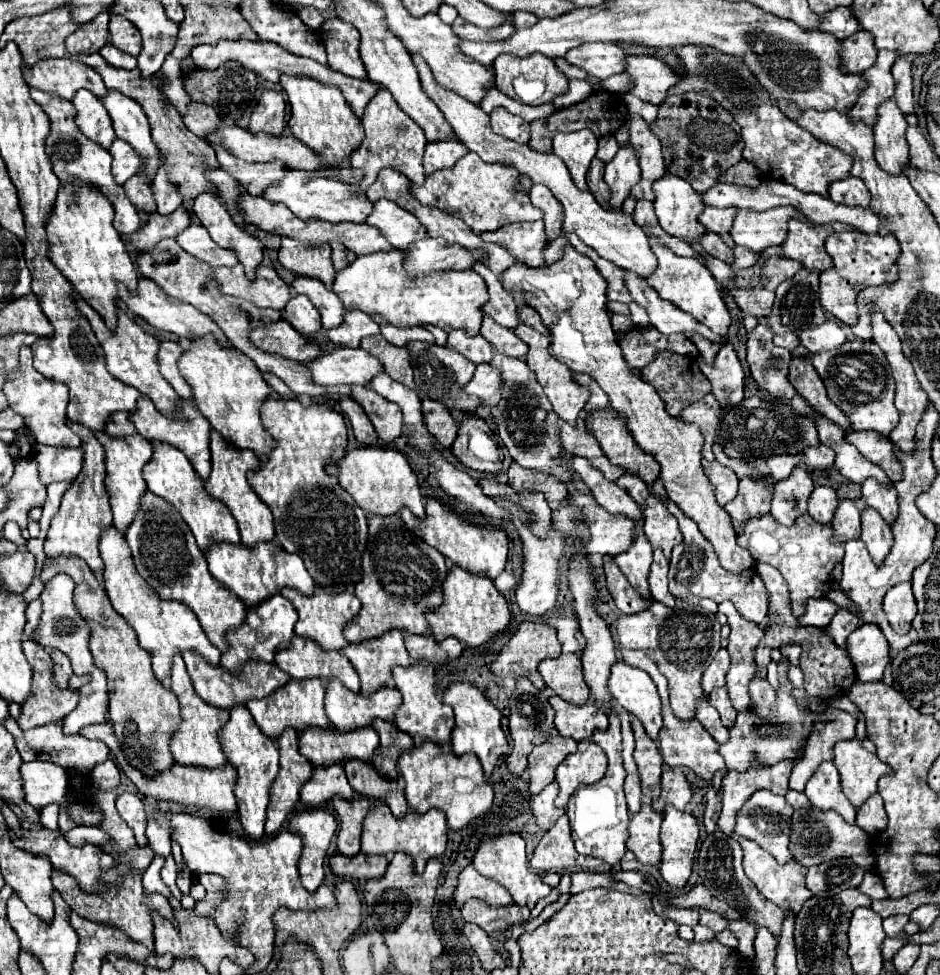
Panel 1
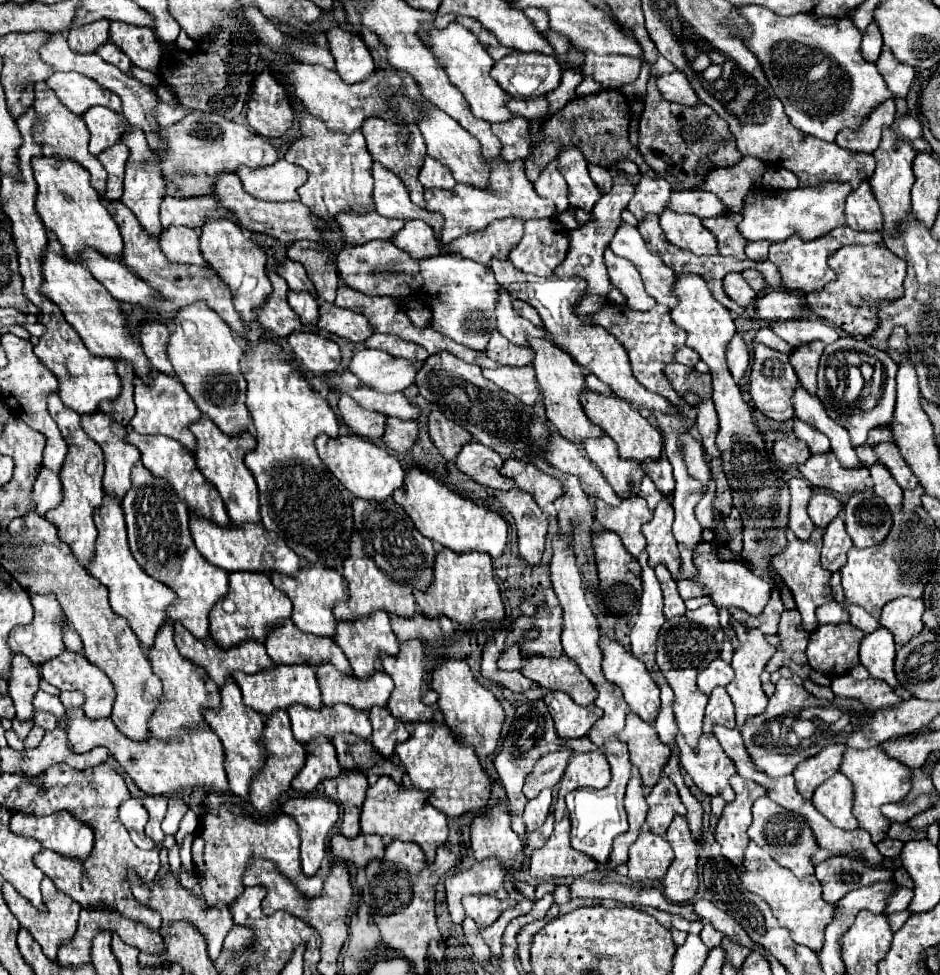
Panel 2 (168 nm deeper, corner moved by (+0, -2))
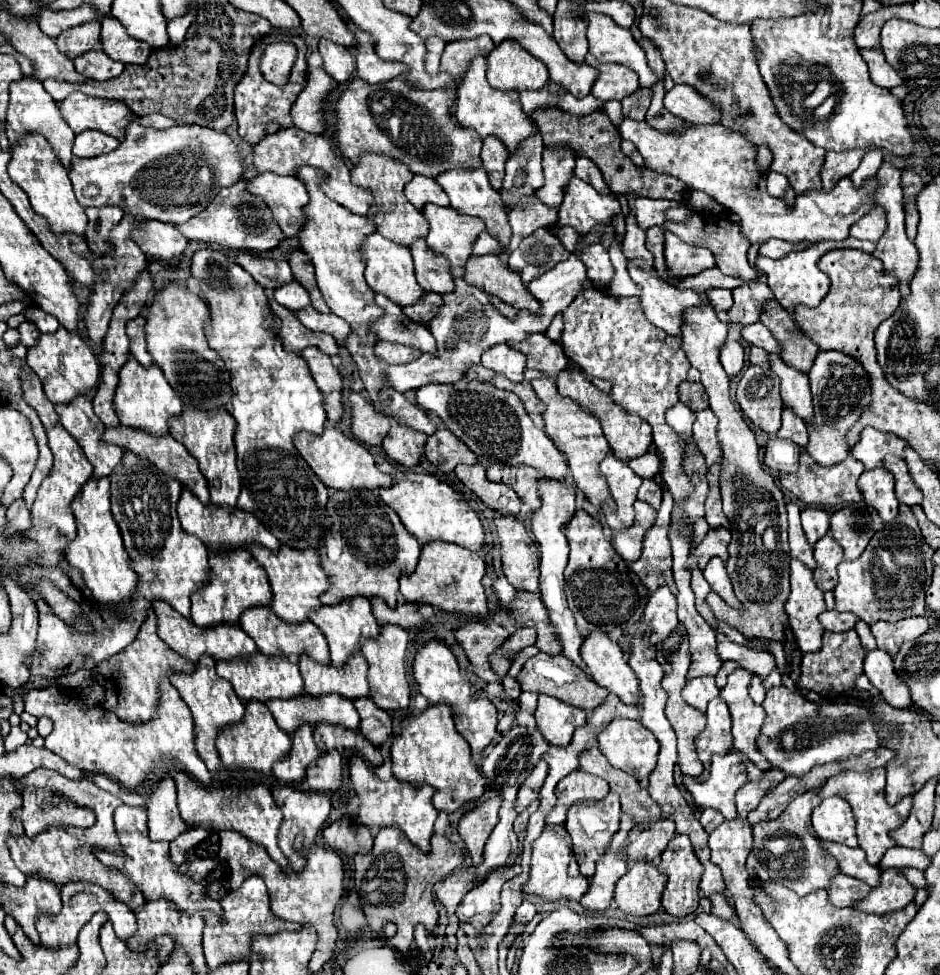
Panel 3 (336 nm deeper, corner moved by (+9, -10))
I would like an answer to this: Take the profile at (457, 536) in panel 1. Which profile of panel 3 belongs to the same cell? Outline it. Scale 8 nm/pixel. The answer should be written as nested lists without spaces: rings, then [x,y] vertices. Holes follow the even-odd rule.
[[[377,458],[377,466],[393,478],[393,484],[389,488],[379,490],[383,502],[399,514],[405,528],[421,544],[429,540],[443,540],[443,542],[459,544],[473,552],[479,552],[485,546],[485,534],[483,534],[479,516],[473,510],[469,510],[467,502],[461,500],[461,496],[449,484],[437,480],[431,474],[415,474],[407,470],[405,472],[397,470],[385,458]]]

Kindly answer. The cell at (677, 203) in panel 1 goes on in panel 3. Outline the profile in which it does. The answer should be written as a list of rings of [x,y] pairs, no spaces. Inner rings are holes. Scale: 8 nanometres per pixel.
[[[671,232],[665,234],[665,262],[671,276],[675,278],[697,276],[703,270],[715,266],[713,254],[707,248],[691,246]]]

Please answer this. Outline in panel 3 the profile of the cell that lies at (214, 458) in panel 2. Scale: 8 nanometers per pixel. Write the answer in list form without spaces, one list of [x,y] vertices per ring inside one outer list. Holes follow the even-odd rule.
[[[185,406],[179,416],[173,416],[169,420],[169,434],[185,444],[185,448],[199,460],[199,468],[203,476],[207,478],[209,492],[211,492],[211,502],[217,506],[235,506],[237,496],[241,490],[241,478],[235,466],[235,444],[233,444],[233,434],[235,434],[235,420],[225,408],[215,408],[215,410],[197,410],[193,406]]]

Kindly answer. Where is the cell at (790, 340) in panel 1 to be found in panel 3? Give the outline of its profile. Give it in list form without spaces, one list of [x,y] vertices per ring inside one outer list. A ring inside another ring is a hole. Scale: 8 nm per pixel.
[[[751,346],[751,354],[749,354],[751,364],[757,364],[761,368],[769,368],[769,352],[763,352],[763,348]]]

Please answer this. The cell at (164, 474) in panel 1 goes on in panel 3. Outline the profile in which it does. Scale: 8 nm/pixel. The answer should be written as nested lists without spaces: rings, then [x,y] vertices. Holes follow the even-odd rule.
[[[119,424],[117,428],[105,428],[103,432],[103,440],[105,442],[111,442],[111,444],[117,444],[121,446],[123,450],[131,450],[135,452],[137,456],[143,456],[147,460],[151,460],[151,464],[155,464],[159,470],[163,470],[165,474],[169,476],[175,476],[183,486],[187,486],[203,504],[209,504],[209,488],[207,488],[207,480],[205,476],[201,474],[199,466],[197,466],[197,460],[187,452],[187,448],[177,442],[175,438],[171,438],[169,434],[167,436],[153,436],[149,432],[143,432],[139,428],[127,428],[123,424]]]

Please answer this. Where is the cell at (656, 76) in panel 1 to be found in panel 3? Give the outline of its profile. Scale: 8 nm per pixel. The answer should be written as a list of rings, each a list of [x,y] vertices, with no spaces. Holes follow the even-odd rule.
[[[673,86],[665,94],[665,108],[689,124],[719,124],[721,110],[691,86]]]

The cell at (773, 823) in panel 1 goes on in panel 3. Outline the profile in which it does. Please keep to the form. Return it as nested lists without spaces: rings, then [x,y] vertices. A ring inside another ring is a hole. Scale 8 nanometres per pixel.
[[[817,790],[805,792],[803,796],[797,796],[783,810],[783,814],[777,820],[767,822],[763,826],[761,824],[753,826],[753,850],[757,852],[755,844],[757,844],[757,840],[761,840],[763,848],[767,848],[767,852],[771,852],[771,856],[767,856],[769,860],[761,860],[761,864],[769,870],[769,876],[775,882],[785,884],[799,896],[807,896],[819,888],[827,890],[833,876],[839,872],[837,860],[821,846],[821,840],[811,826],[811,812],[815,806],[819,806],[819,802],[821,802],[821,798],[819,798]]]

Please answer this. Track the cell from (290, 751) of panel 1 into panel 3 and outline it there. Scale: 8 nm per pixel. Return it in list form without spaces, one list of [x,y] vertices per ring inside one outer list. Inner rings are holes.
[[[251,700],[245,702],[245,714],[241,718],[241,722],[225,726],[217,732],[217,752],[221,756],[221,762],[233,770],[233,772],[261,772],[261,774],[271,774],[271,768],[275,762],[283,760],[287,756],[287,752],[291,750],[291,736],[287,732],[283,732],[273,714],[269,712],[269,708],[259,702],[259,700]]]

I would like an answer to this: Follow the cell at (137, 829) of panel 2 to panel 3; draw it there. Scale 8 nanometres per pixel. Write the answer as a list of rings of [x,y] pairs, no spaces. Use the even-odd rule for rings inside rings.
[[[121,804],[115,810],[115,830],[119,836],[119,844],[123,848],[123,856],[111,854],[111,852],[101,852],[95,848],[95,856],[111,868],[121,870],[125,876],[129,876],[137,886],[143,890],[145,900],[157,900],[157,898],[167,898],[171,900],[181,912],[185,914],[197,914],[197,912],[221,912],[221,904],[217,900],[207,898],[207,892],[203,890],[201,884],[193,882],[189,876],[183,876],[183,872],[171,862],[169,858],[169,842],[153,842],[147,832],[147,810],[143,806],[127,806]]]

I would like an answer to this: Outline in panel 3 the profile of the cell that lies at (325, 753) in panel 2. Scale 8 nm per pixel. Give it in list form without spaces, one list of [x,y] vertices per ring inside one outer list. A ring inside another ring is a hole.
[[[301,724],[299,730],[291,734],[291,750],[289,756],[283,762],[275,762],[273,774],[283,784],[299,782],[305,776],[305,770],[309,764],[317,762],[319,750],[313,740],[313,728],[309,724]]]

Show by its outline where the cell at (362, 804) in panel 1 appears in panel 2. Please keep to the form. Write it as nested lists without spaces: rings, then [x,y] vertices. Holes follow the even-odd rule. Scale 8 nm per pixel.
[[[342,772],[340,780],[324,780],[326,796],[344,808],[340,834],[346,838],[356,838],[360,834],[360,812],[366,800],[366,790],[366,776],[352,776],[352,772]]]

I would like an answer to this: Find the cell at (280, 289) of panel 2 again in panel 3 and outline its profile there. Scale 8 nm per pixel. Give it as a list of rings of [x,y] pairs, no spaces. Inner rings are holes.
[[[271,300],[271,310],[281,318],[279,338],[283,340],[283,348],[287,352],[301,352],[303,348],[315,346],[321,352],[325,352],[327,356],[337,354],[339,342],[335,338],[331,338],[329,334],[313,332],[313,330],[303,328],[303,324],[299,320],[295,320],[295,314],[291,310],[283,308],[281,304],[275,304],[275,300]]]

